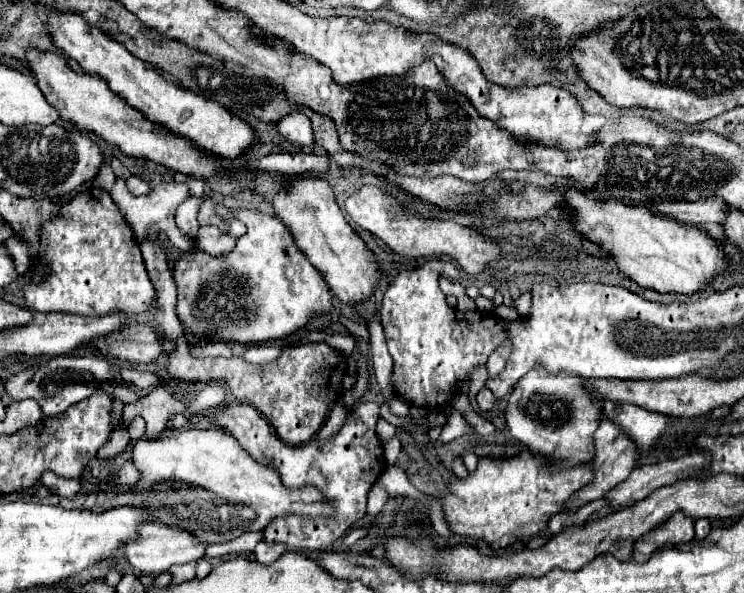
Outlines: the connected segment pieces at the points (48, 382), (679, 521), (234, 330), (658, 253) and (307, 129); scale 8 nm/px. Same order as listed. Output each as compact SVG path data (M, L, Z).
M63 356L63 358L47 358L39 366L9 376L5 382L5 392L13 400L35 398L45 416L55 416L65 412L69 406L81 402L83 398L89 398L89 394L93 394L93 390L107 380L113 380L113 370L107 364L107 360L89 358L89 356L83 358Z
M679 510L679 512L671 514L671 518L667 518L663 524L649 530L639 540L635 540L631 560L633 562L643 562L655 550L659 550L663 546L687 544L691 540L693 540L693 520Z
M235 208L233 210L233 216L237 220L241 220L245 226L247 226L247 232L237 238L235 242L235 248L229 252L229 254L223 254L223 256L211 256L203 250L199 250L195 246L195 250L187 250L187 252L181 252L179 258L173 262L173 280L177 284L177 306L175 306L175 312L177 312L177 318L179 322L183 324L183 328L193 334L195 338L201 338L201 340L209 340L213 336L213 342L225 342L225 344L241 344L241 346L259 346L259 344L267 344L267 342L273 342L273 340L283 340L295 332L301 332L313 318L317 316L325 316L331 312L333 308L333 302L331 302L331 292L329 292L329 286L323 278L323 274L311 266L307 262L307 258L297 250L287 226L277 218L277 216L271 216L271 214L263 214L259 210L247 210L247 208Z
M569 186L561 190L565 192L569 208L575 210L577 230L607 250L617 260L619 270L643 288L693 294L703 290L717 274L725 270L727 262L715 240L693 226L683 226L679 222L653 216L645 208L627 206L617 200L595 202Z
M293 112L293 114L285 116L277 124L277 130L279 130L279 134L283 138L287 138L291 144L297 144L299 148L311 148L315 144L313 130L311 130L311 122L301 112Z

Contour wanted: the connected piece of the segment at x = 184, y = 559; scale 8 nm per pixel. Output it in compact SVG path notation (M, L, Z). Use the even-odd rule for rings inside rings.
M147 522L141 526L139 542L125 546L123 554L135 570L141 570L143 574L157 576L159 572L167 572L175 564L187 564L187 562L195 562L195 560L203 558L207 546L209 544L201 542L197 536L193 536L191 532L187 532L183 528L171 528L163 522Z

